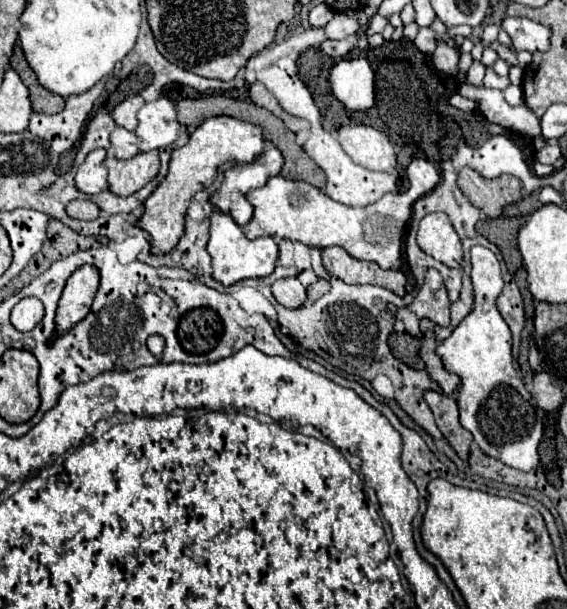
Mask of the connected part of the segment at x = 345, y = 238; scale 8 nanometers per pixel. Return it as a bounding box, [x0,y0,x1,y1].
[242,175,422,269]

